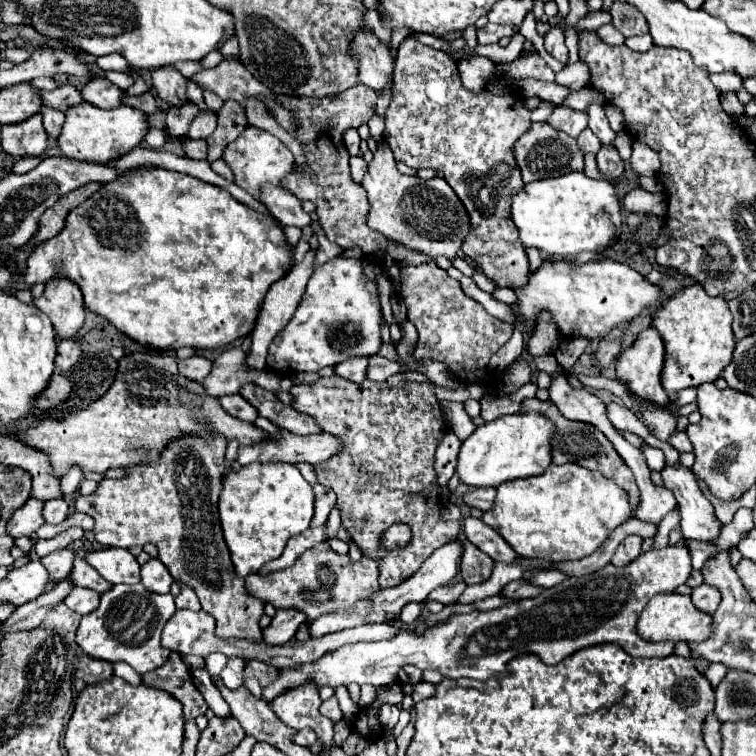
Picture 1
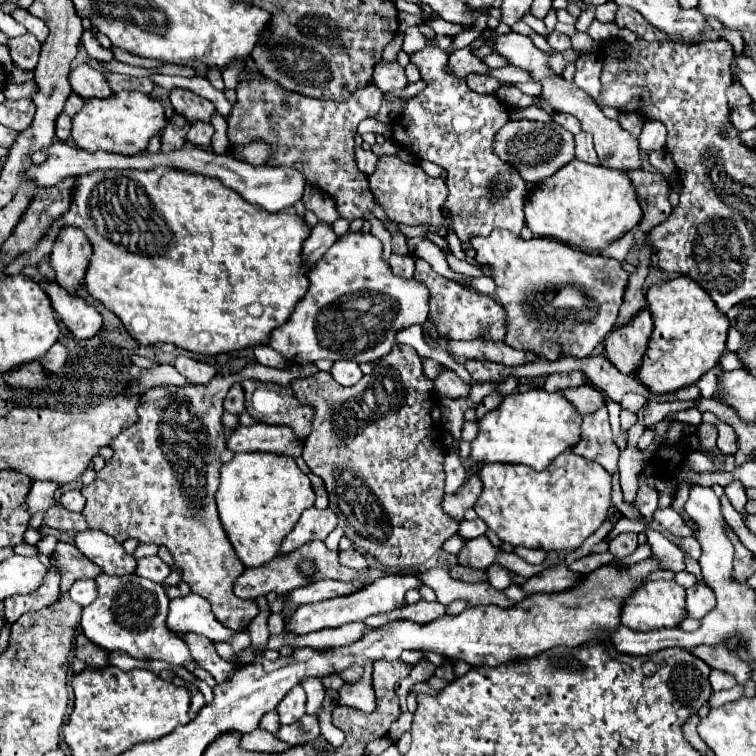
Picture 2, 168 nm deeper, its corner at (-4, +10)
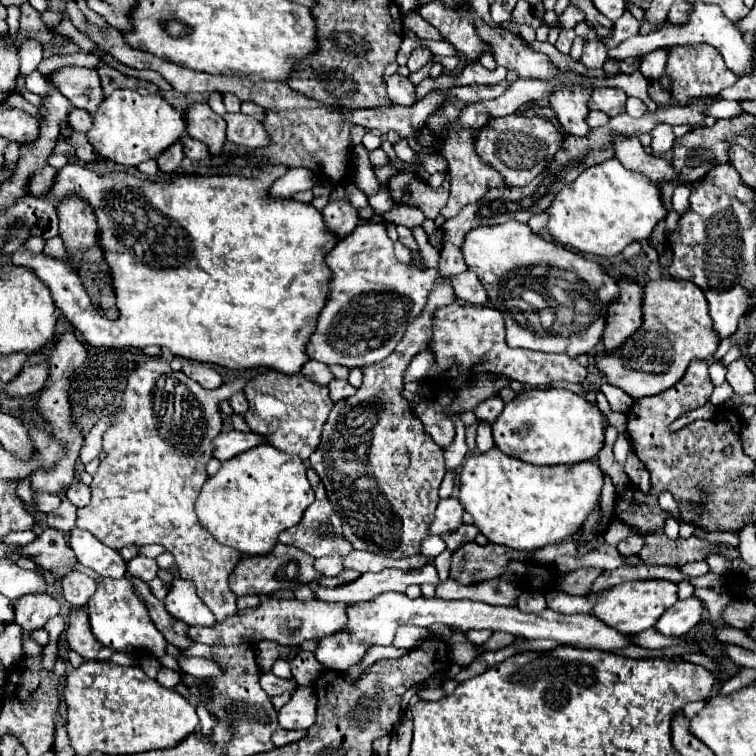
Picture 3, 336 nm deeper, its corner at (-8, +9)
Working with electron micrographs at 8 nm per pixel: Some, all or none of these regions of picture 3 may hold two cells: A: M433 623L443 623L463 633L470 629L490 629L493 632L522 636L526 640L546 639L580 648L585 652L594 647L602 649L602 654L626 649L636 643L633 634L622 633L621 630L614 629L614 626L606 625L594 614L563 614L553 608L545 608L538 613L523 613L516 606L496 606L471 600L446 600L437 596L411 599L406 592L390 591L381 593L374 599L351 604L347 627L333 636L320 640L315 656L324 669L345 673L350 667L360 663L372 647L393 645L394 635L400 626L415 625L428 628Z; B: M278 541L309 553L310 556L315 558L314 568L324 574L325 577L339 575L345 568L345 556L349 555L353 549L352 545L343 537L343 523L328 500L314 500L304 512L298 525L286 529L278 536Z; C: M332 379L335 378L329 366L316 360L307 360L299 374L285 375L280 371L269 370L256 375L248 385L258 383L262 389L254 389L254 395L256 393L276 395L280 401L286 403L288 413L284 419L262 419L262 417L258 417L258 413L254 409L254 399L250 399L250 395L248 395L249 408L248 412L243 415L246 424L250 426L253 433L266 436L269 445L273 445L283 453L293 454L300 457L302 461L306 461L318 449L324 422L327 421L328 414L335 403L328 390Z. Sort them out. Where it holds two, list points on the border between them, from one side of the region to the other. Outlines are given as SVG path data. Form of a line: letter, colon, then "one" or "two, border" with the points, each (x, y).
A: one
B: two, border (344, 556), (333, 552), (329, 555), (315, 558)
C: two, border (299, 374), (301, 373), (313, 382), (327, 386)

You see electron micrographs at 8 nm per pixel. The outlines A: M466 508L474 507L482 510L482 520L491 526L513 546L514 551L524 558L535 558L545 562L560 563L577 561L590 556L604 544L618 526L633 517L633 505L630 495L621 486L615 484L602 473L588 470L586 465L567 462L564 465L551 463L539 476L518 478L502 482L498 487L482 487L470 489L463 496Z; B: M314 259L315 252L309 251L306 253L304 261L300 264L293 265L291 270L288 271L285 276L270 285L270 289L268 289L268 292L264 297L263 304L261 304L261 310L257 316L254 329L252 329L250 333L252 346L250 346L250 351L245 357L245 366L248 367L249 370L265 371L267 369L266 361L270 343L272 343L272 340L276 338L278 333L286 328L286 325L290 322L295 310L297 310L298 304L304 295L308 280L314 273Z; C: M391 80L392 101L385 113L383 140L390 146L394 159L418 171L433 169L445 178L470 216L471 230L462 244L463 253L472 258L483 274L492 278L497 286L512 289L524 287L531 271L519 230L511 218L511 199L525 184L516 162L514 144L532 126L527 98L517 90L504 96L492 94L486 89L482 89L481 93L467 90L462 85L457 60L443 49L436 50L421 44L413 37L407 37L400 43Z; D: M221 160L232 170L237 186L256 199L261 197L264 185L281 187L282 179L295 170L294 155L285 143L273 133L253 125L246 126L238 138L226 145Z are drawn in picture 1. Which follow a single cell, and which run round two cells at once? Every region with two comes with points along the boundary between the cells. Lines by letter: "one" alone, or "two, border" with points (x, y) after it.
A: two, border (497, 487), (492, 507), (484, 512)
B: one
C: one
D: one

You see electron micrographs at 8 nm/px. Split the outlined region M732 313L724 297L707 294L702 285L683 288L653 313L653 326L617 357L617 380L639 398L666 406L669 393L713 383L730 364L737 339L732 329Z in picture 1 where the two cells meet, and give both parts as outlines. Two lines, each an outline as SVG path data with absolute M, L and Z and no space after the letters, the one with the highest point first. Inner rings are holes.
M702 285L683 288L653 313L653 327L660 333L666 351L662 386L667 393L713 383L730 364L737 339L732 329L732 313L724 297L707 294Z
M653 326L644 330L634 344L617 357L615 361L617 380L625 383L627 389L637 394L639 398L656 403L658 406L666 406L670 403L669 393L665 392L661 381L665 355L664 341L660 333Z

